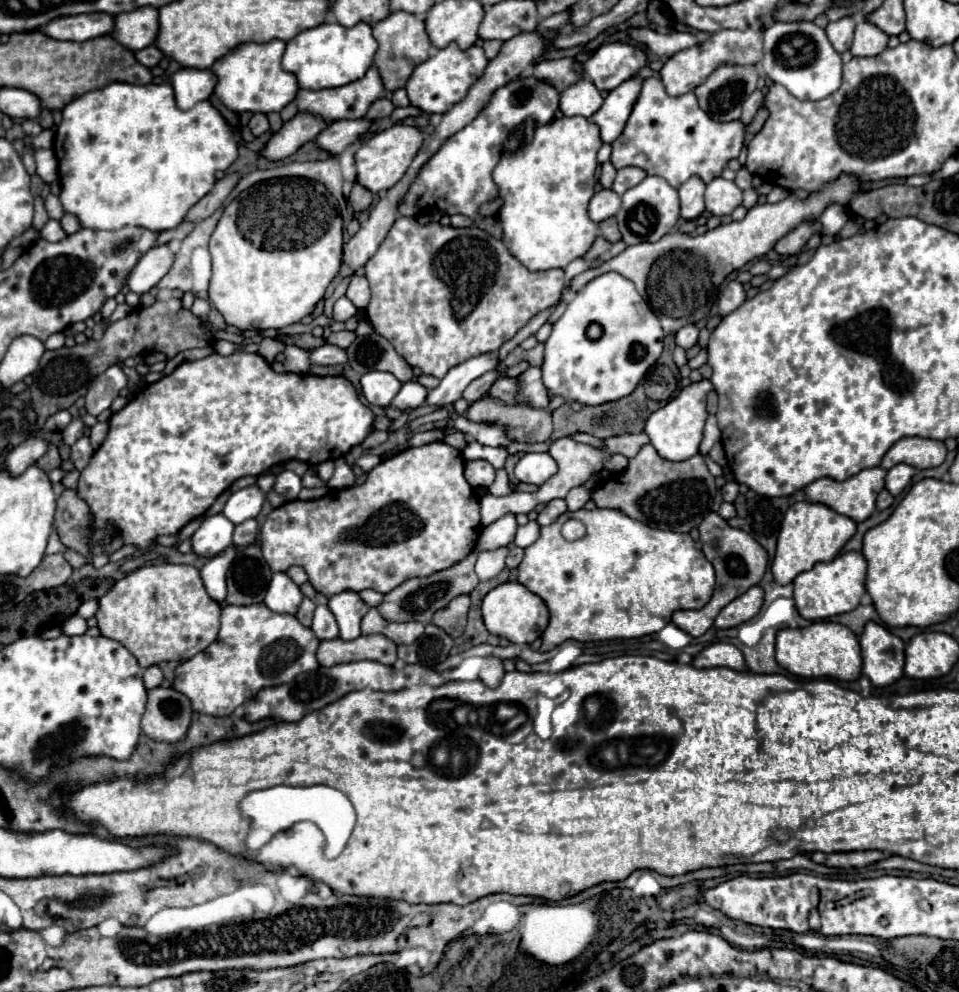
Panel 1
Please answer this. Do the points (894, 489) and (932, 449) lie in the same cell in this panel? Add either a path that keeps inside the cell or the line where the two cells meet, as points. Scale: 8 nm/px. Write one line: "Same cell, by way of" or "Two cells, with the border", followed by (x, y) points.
Two cells, with the border (887, 471), (890, 470), (890, 468), (896, 466), (896, 464), (908, 464), (908, 466), (912, 466), (912, 468), (915, 468), (915, 471)

